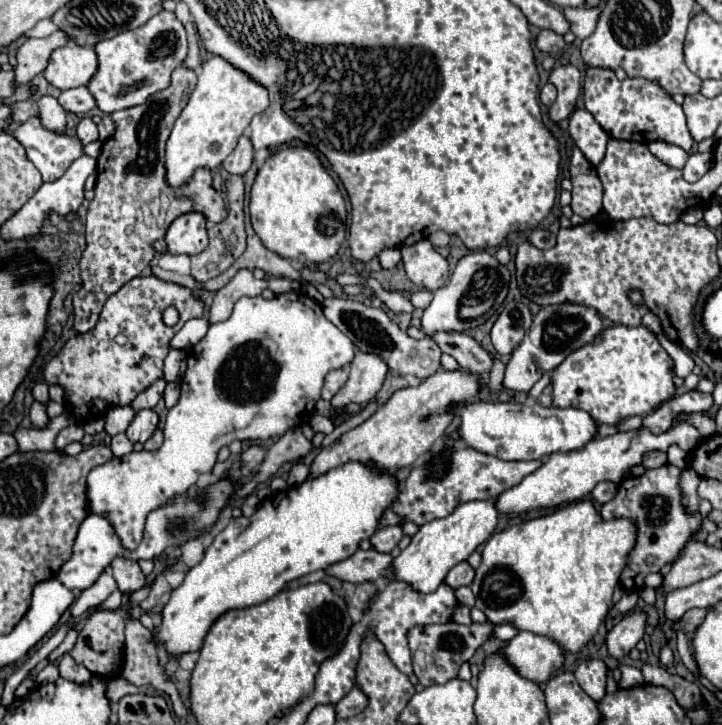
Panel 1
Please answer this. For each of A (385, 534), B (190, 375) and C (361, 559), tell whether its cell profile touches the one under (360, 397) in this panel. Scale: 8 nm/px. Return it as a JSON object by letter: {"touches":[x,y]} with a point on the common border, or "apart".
{"A":"apart","B":{"touches":[352,360]},"C":"apart"}

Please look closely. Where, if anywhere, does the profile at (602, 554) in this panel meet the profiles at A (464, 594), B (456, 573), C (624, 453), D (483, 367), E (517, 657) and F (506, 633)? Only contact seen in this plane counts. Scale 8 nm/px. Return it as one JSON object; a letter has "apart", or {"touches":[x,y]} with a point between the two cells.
{"A":{"touches":[473,594]},"B":{"touches":[473,577]},"C":{"touches":[571,501]},"D":"apart","E":{"touches":[546,637]},"F":{"touches":[508,623]}}

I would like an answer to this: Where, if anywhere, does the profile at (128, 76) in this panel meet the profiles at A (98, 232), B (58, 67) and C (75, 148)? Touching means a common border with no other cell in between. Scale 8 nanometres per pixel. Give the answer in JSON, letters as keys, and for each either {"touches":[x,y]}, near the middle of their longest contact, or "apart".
{"A":{"touches":[149,95]},"B":{"touches":[97,66]},"C":"apart"}

